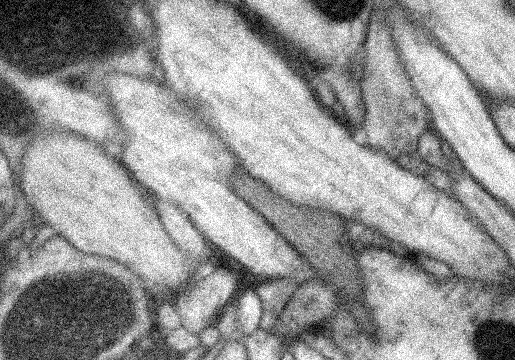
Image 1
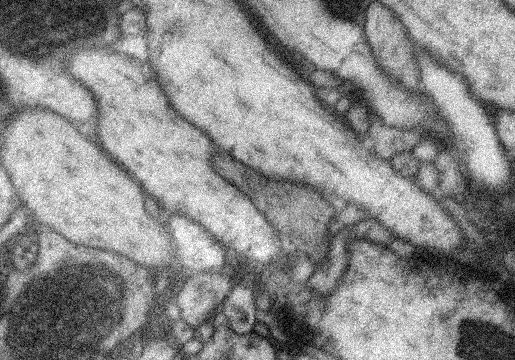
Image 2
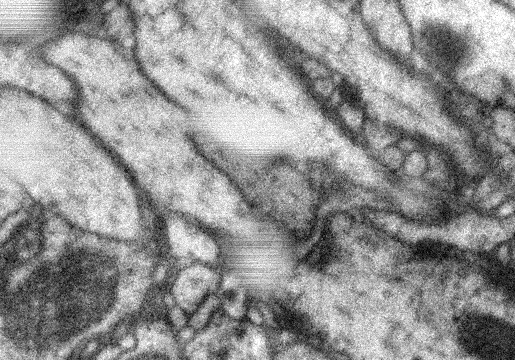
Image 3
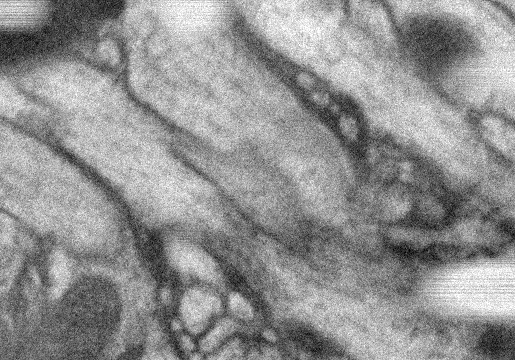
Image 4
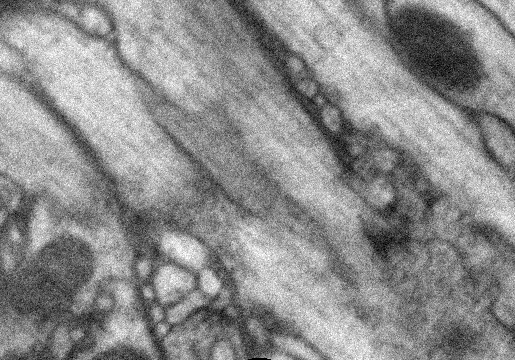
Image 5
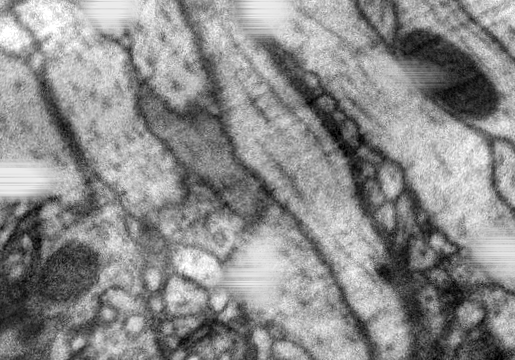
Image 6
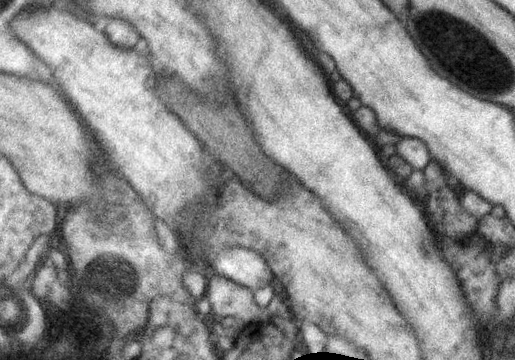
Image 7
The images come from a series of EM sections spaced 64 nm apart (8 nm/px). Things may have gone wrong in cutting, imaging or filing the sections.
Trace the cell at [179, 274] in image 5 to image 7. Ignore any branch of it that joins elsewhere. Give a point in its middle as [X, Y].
[228, 299]

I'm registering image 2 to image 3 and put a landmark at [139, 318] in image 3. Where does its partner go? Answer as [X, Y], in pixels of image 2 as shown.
[144, 329]

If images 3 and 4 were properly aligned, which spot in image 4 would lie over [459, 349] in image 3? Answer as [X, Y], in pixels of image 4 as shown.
[471, 353]

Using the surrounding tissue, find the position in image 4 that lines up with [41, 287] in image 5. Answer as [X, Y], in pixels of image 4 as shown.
[71, 334]

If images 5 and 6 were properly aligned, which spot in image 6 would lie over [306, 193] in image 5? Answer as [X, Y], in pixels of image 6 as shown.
[315, 212]

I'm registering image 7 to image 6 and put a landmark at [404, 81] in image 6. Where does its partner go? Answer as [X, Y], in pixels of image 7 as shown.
[418, 63]

